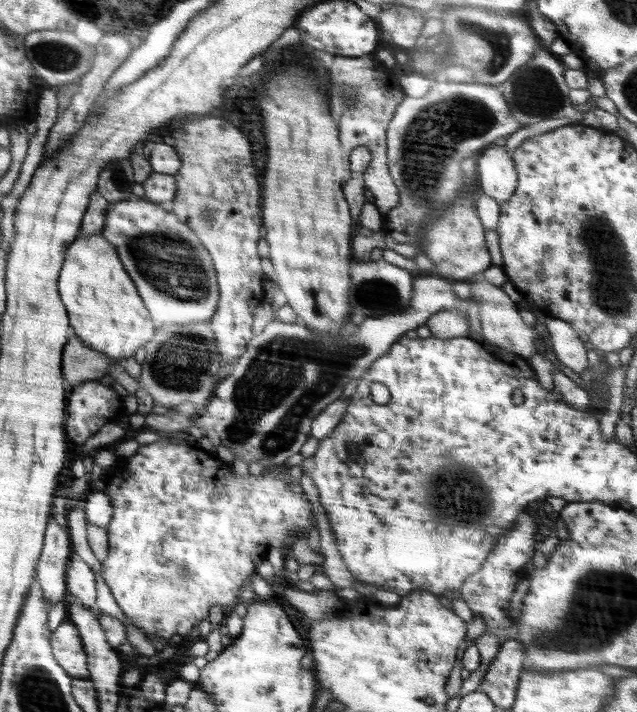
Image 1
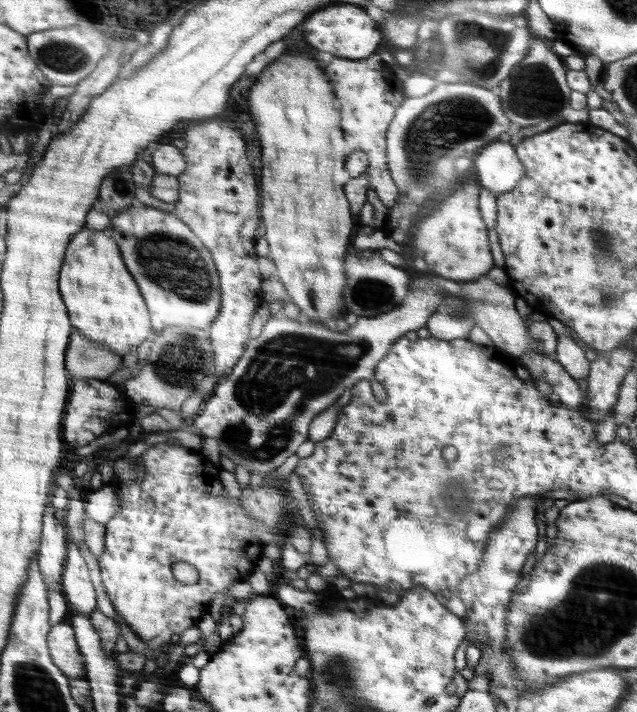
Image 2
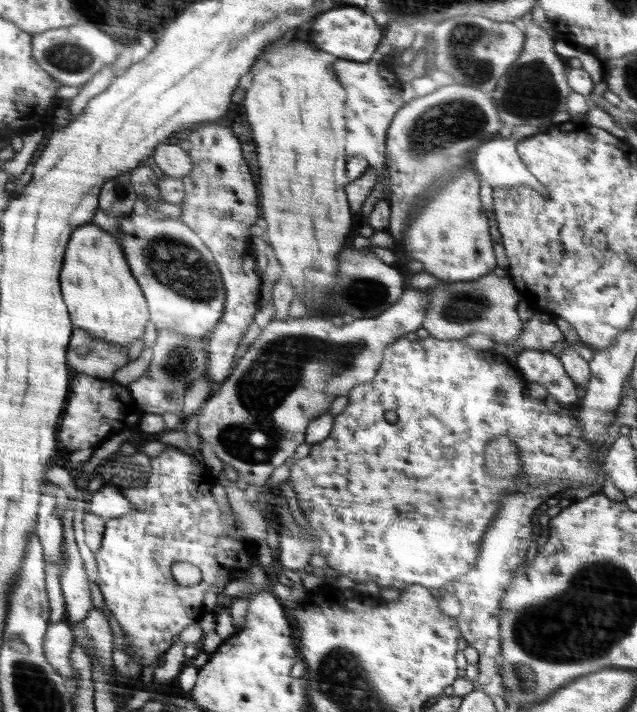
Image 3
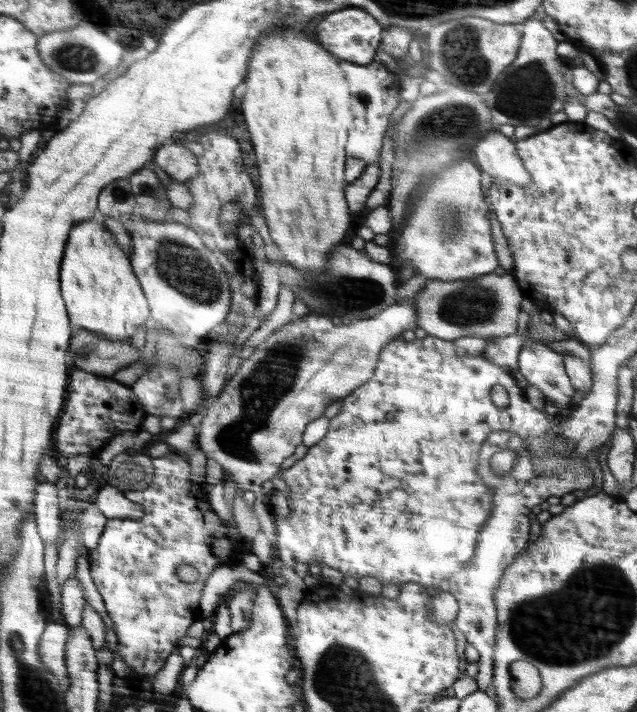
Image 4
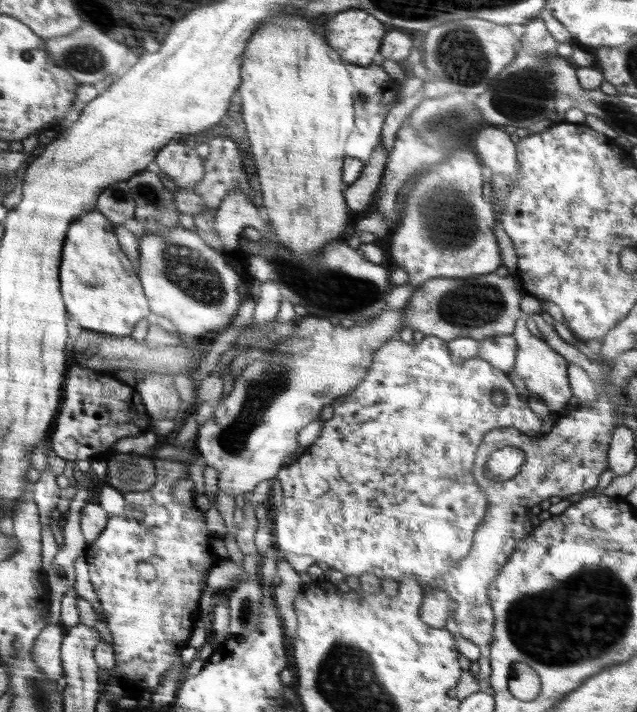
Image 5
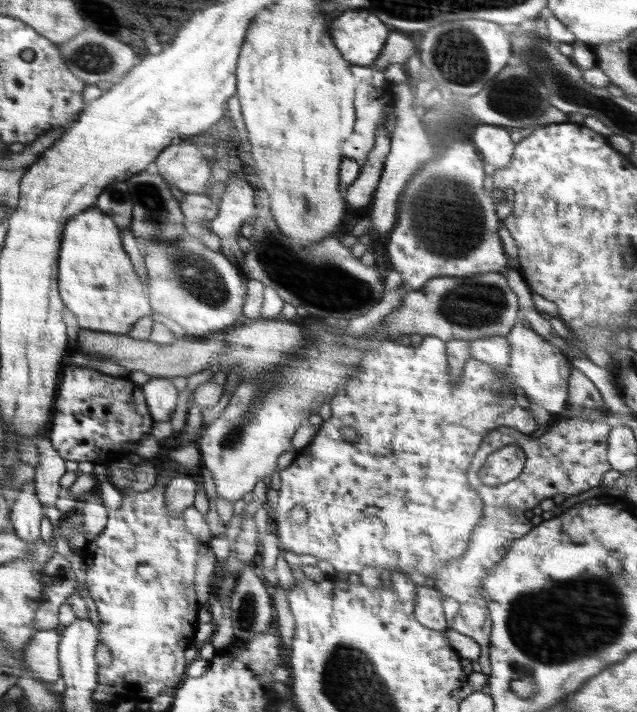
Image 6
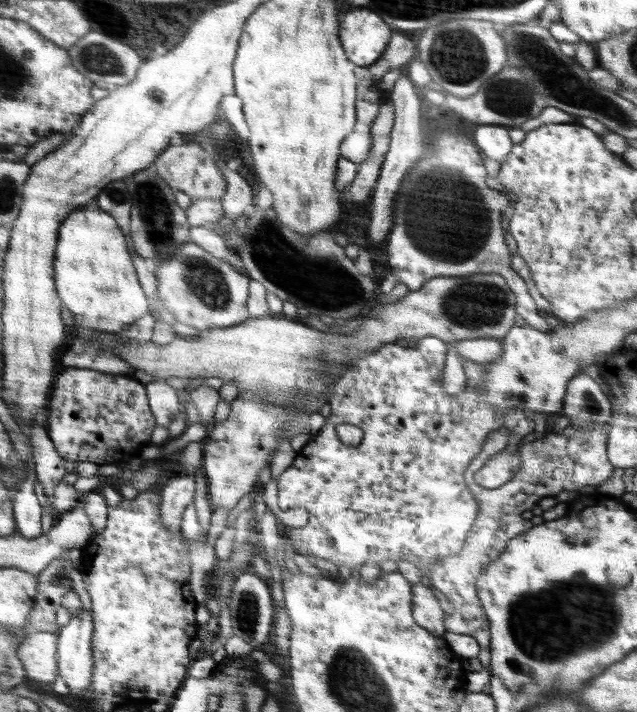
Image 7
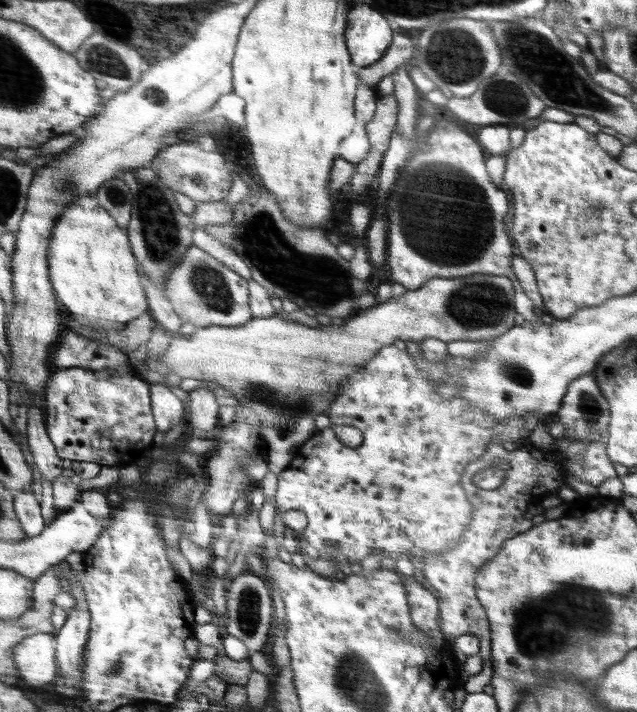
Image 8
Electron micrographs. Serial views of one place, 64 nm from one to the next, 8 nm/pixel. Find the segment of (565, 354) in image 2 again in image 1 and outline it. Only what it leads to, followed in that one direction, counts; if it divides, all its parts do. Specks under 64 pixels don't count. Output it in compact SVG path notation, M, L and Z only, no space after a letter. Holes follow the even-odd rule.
M558 318L547 319L545 326L553 345L556 361L582 374L590 366L584 341L580 341L576 331L568 325L568 322Z

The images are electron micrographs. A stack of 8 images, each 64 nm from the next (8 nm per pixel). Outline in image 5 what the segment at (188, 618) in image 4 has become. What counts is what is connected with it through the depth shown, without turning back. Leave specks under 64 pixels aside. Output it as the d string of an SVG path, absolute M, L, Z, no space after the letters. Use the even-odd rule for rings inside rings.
M153 458L156 467L156 481L152 488L146 492L136 494L124 494L126 502L132 502L140 506L144 512L144 518L138 520L126 520L126 516L113 514L108 517L105 529L100 536L85 548L85 558L88 563L90 582L94 592L100 601L102 614L112 636L112 648L115 652L115 666L109 670L111 681L144 680L148 690L154 692L160 682L164 680L166 672L174 666L174 662L180 660L182 648L186 648L192 628L200 620L200 608L196 606L200 600L200 576L204 568L200 566L212 566L218 562L218 556L214 552L214 534L208 526L198 526L196 518L192 516L192 508L196 510L196 504L180 506L170 496L172 486L177 480L186 479L189 476L189 464L180 461Z

